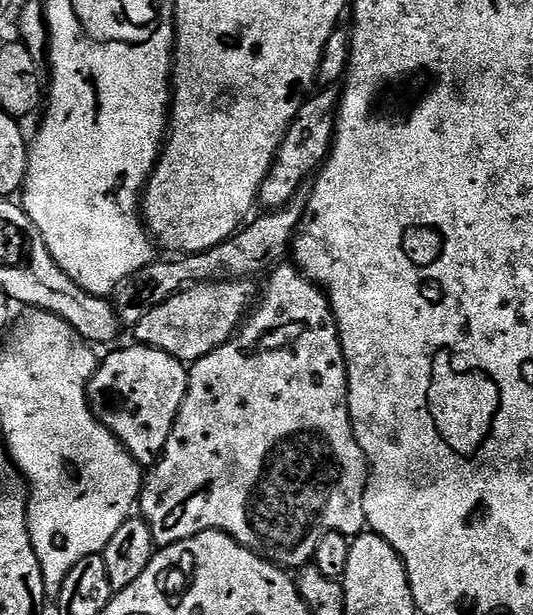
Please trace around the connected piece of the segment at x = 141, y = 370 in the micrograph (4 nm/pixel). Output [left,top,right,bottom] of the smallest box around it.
[87,348,188,466]

